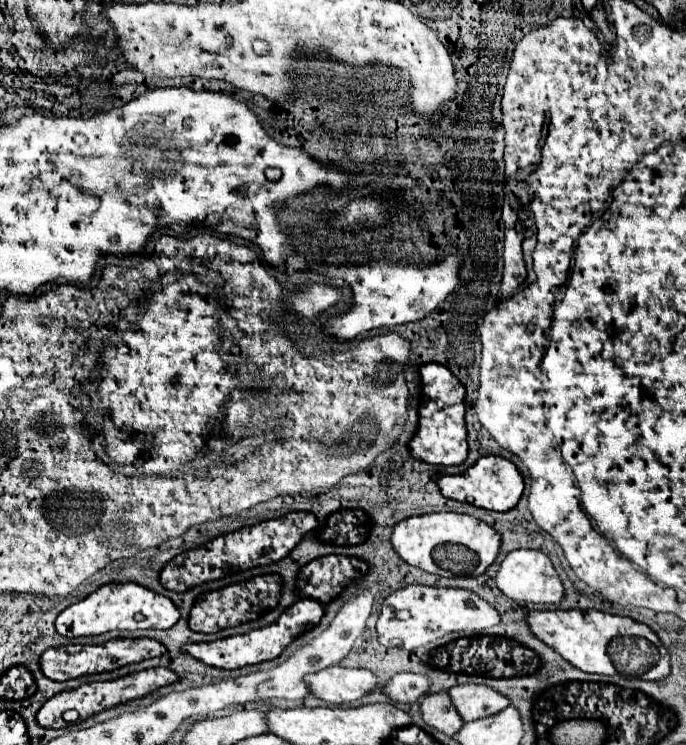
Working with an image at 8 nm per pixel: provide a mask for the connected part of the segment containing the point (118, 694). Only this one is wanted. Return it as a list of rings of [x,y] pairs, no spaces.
[[[146,669],[146,671],[138,671],[138,673],[130,673],[126,677],[120,677],[120,679],[114,679],[114,681],[102,681],[102,683],[88,683],[88,685],[82,685],[78,689],[72,689],[72,691],[62,691],[58,695],[54,695],[50,701],[44,703],[44,707],[38,711],[36,719],[42,727],[50,727],[50,729],[58,729],[58,727],[68,727],[68,723],[62,719],[64,711],[68,709],[76,709],[80,713],[80,721],[96,715],[96,713],[102,713],[106,709],[112,709],[112,707],[118,707],[122,703],[128,703],[132,699],[142,699],[150,693],[154,693],[156,689],[160,687],[166,687],[170,683],[176,683],[178,681],[178,675],[176,673],[170,673],[168,669]]]

